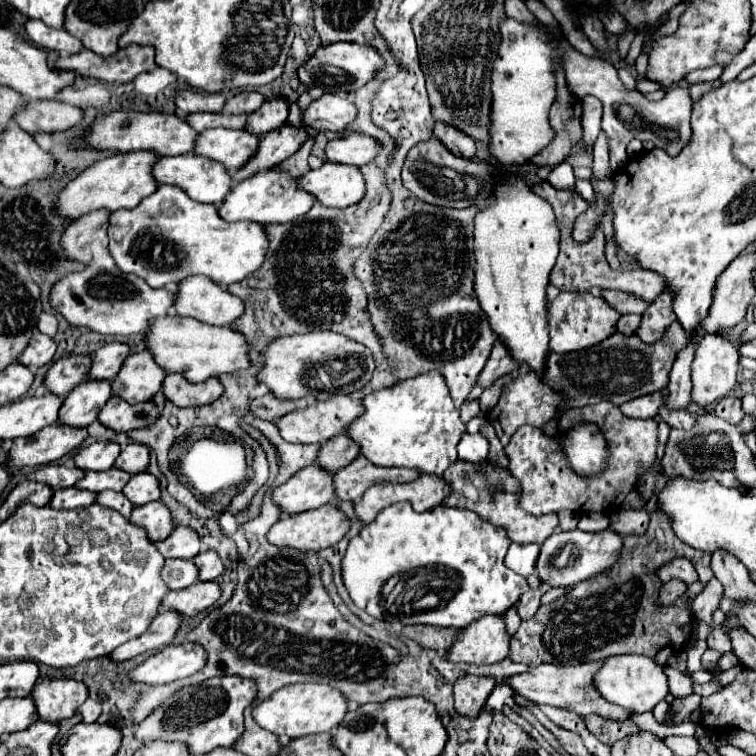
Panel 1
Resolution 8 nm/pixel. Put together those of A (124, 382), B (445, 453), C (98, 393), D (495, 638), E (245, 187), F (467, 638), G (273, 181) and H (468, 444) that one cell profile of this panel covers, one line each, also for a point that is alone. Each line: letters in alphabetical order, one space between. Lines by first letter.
A
B
C
D F
E G
H

